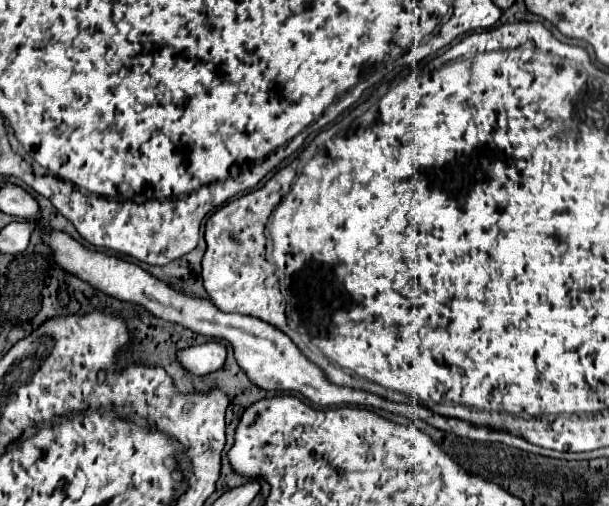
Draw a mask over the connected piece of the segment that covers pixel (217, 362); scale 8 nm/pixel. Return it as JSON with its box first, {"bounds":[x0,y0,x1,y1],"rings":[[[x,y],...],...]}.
{"bounds":[177,341,227,375],"rings":[[[211,341],[205,345],[181,349],[177,353],[177,363],[191,375],[209,375],[223,367],[225,355],[227,355],[225,347],[217,341]]]}

